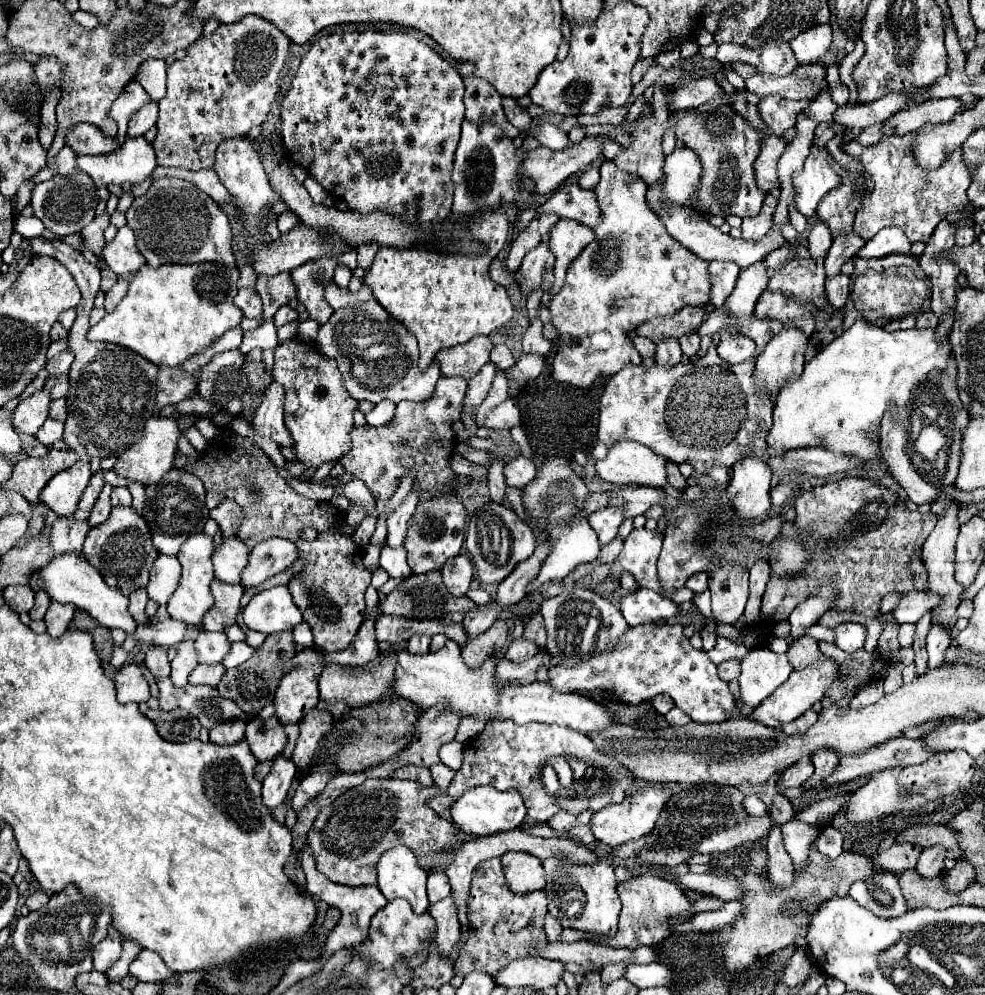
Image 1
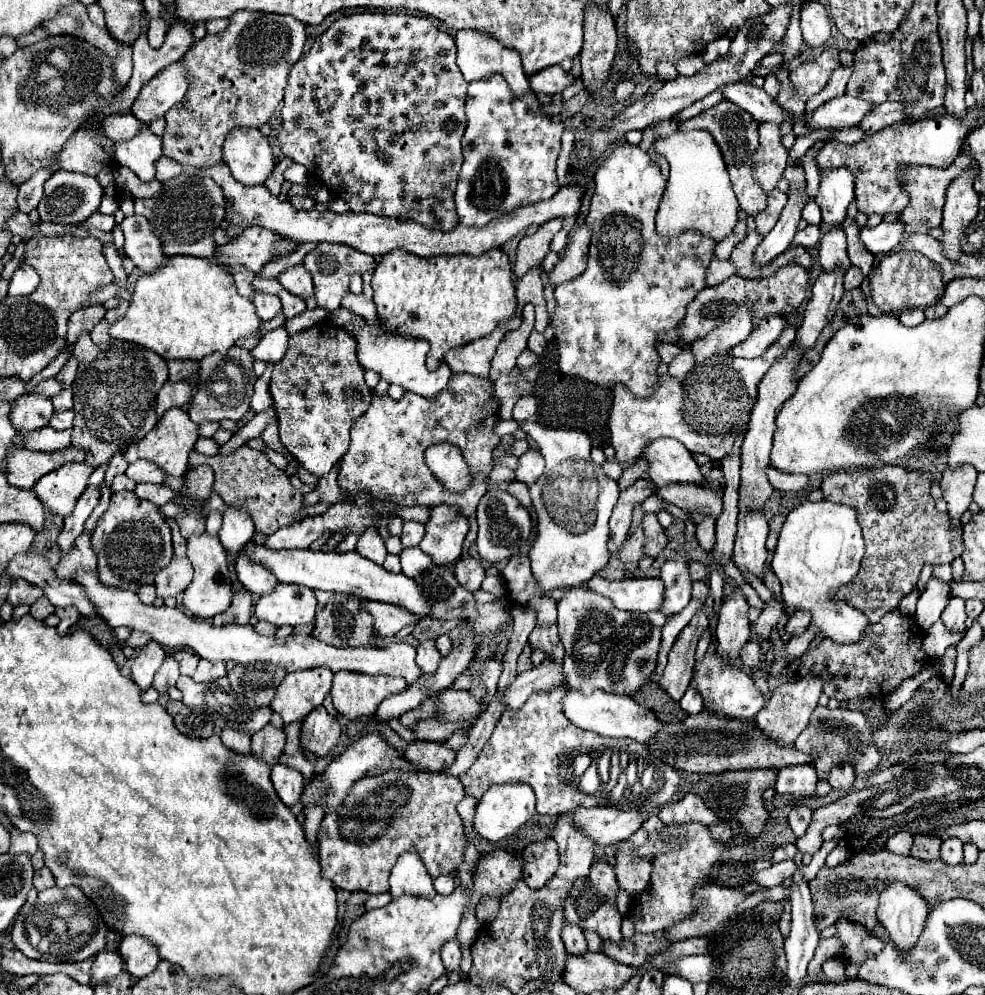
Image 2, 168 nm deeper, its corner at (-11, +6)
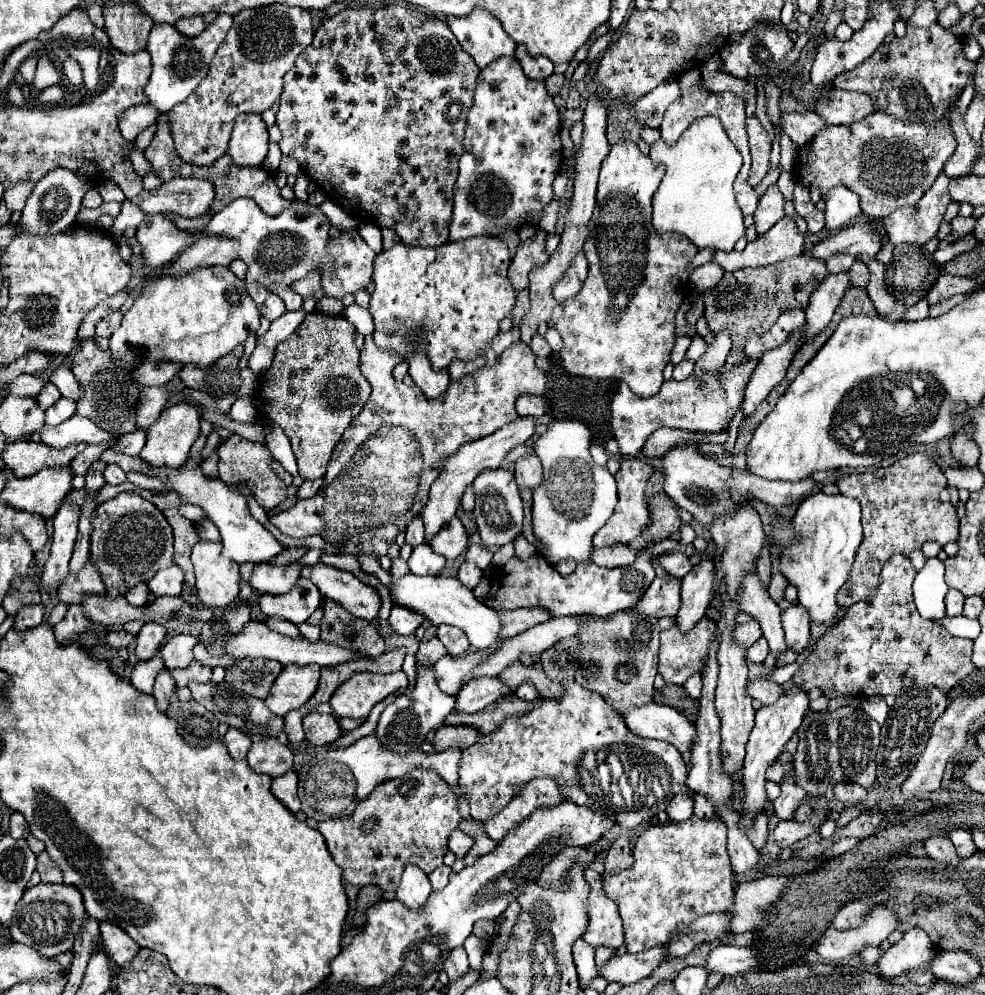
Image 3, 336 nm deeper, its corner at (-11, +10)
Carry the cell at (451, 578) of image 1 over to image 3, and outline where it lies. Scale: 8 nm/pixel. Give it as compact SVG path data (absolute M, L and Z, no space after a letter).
M462 562L460 570L458 570L458 580L468 588L476 588L478 582L482 580L482 576L484 576L484 572L472 562Z

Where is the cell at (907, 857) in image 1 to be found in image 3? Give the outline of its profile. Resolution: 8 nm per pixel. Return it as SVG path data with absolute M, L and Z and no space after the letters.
M934 834L928 840L924 840L924 850L926 850L926 856L946 866L956 866L960 862L960 858L956 856L954 844L944 834Z

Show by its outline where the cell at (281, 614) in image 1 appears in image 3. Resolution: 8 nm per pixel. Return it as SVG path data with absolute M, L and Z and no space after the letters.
M300 578L292 590L280 596L262 594L260 610L264 616L278 616L292 624L302 624L322 604L322 594L308 578Z

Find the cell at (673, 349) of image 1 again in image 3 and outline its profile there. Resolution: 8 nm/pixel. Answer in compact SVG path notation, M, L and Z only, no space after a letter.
M684 360L684 362L674 366L674 378L676 380L684 380L684 378L688 378L692 374L692 370L694 370L694 362L692 360Z

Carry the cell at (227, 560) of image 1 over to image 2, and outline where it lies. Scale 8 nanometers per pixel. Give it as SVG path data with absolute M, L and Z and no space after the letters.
M240 550L236 560L236 574L238 580L244 584L244 588L252 594L270 594L278 586L278 578L268 572L268 568L262 568L260 564L252 564L248 556Z

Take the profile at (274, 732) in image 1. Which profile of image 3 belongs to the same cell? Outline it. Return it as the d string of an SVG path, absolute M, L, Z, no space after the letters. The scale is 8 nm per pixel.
M266 738L252 744L248 752L248 764L252 770L274 778L292 770L292 750L276 738Z

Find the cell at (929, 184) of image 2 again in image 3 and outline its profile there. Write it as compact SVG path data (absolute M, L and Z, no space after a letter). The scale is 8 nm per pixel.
M940 172L936 182L912 208L900 208L882 218L890 244L906 242L924 246L936 236L950 200L952 198L948 194L948 178Z

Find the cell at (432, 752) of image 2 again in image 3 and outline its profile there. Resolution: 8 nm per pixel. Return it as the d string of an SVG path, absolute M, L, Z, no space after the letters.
M440 726L434 734L432 746L436 752L446 750L446 748L466 748L470 744L476 744L480 734L470 730L468 726Z

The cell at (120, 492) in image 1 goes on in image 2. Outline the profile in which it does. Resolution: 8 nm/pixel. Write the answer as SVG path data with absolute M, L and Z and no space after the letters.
M120 474L120 476L116 476L116 478L114 478L114 482L112 482L112 492L134 490L134 486L136 486L136 482L134 482L134 480L130 480L126 474Z

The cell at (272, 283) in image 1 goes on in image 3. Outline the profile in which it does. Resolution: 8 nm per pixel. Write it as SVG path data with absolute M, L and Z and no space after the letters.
M306 274L302 280L292 284L292 290L296 290L302 298L310 296L314 300L320 300L324 296L320 288L320 274Z

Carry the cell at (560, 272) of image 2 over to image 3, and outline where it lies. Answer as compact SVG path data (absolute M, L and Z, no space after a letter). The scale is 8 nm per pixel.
M580 250L580 254L576 254L572 264L564 272L564 278L560 278L560 282L556 282L556 286L552 290L556 302L564 302L566 298L574 296L580 290L586 274L588 274L588 262L586 262L584 252Z

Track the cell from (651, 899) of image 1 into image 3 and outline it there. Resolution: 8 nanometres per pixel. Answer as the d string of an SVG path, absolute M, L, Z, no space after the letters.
M762 876L752 882L742 882L734 888L734 906L726 912L730 916L728 932L740 934L758 930L764 922L764 908L776 902L788 886L786 876Z

